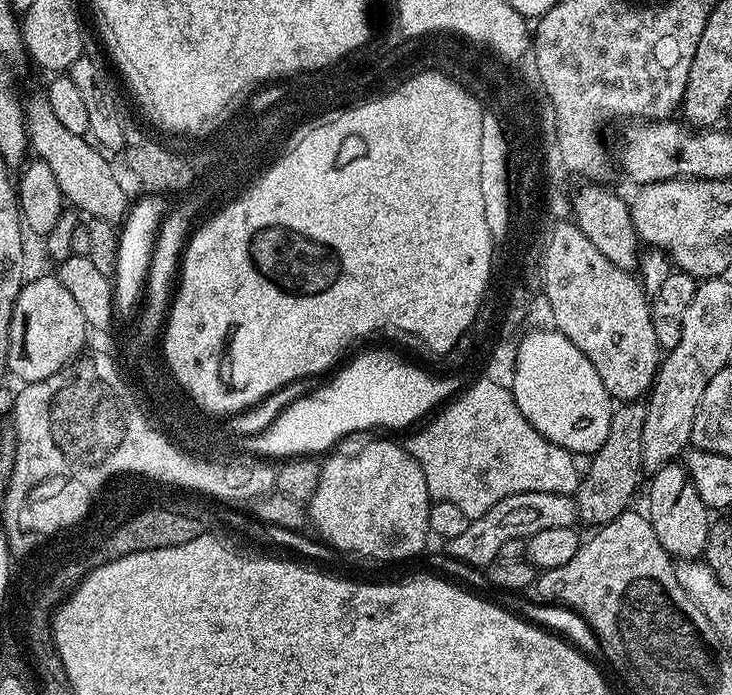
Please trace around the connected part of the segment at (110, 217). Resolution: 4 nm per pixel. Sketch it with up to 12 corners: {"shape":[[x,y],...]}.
{"shape":[[43,91],[24,100],[35,159],[65,201],[119,225],[130,198],[112,160],[66,130]]}

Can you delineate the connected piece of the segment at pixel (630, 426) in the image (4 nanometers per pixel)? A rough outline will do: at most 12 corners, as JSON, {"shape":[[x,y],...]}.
{"shape":[[619,405],[574,493],[579,521],[627,511],[642,476],[646,406]]}

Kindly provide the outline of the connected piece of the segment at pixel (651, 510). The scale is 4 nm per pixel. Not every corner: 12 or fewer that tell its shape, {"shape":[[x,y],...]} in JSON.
{"shape":[[688,469],[651,473],[646,515],[669,556],[703,557],[710,509]]}

